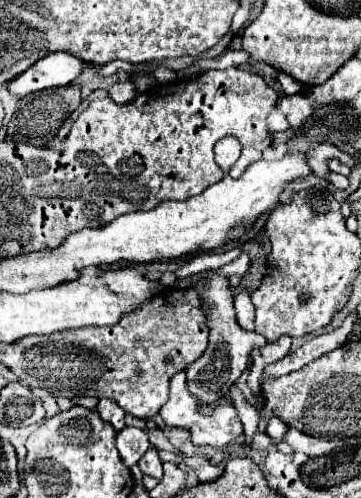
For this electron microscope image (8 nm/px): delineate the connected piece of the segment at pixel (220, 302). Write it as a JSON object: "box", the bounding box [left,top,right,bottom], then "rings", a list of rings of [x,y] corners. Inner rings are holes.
{"box":[187,274,265,404],"rings":[[[213,274],[209,280],[199,280],[193,284],[201,292],[201,304],[205,312],[209,312],[209,348],[203,352],[201,358],[197,358],[193,364],[187,366],[187,388],[189,394],[197,398],[199,404],[215,404],[219,398],[229,394],[229,388],[235,384],[235,380],[245,372],[249,356],[253,350],[265,346],[265,338],[257,332],[245,332],[237,320],[235,320],[235,308],[233,308],[233,296],[223,296],[223,276]]]}

